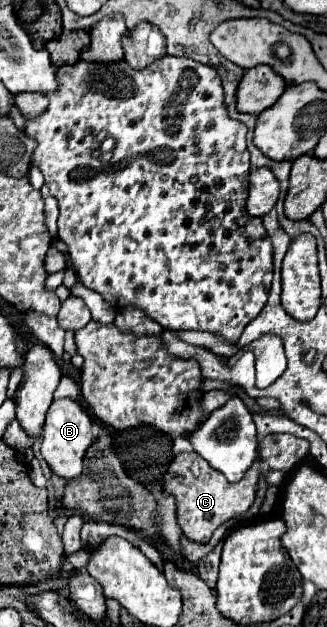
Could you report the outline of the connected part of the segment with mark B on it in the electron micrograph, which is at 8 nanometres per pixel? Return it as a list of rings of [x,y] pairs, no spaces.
[[[70,398],[54,400],[48,410],[44,432],[42,432],[42,456],[48,462],[52,474],[56,474],[64,480],[78,478],[82,474],[84,454],[90,448],[92,440],[94,440],[92,418],[88,416],[88,412],[78,402],[74,402]]]

